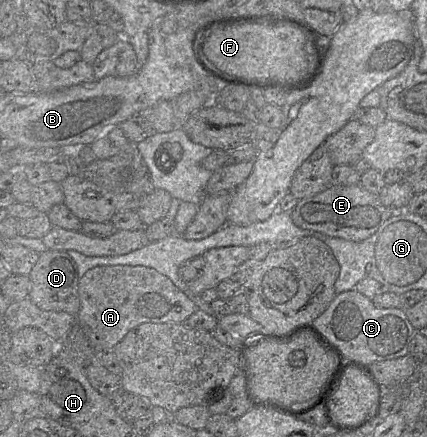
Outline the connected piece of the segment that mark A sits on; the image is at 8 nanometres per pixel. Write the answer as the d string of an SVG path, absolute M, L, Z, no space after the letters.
M108 265L87 271L79 280L80 310L77 322L83 328L97 353L113 351L126 334L143 323L184 323L198 310L195 302L168 277L145 266Z

